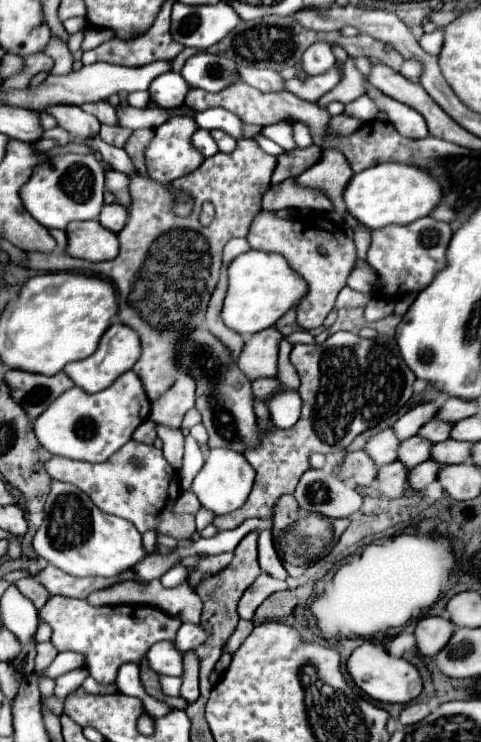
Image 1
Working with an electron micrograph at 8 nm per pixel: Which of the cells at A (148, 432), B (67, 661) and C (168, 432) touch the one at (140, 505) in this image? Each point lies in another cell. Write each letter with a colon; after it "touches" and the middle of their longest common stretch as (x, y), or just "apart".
A: touches (142, 441)
B: apart
C: touches (168, 461)

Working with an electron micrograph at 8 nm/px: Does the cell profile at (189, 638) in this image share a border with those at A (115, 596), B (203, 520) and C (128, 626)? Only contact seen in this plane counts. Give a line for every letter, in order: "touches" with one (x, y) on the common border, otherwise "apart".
A: touches (192, 622)
B: apart
C: touches (177, 632)

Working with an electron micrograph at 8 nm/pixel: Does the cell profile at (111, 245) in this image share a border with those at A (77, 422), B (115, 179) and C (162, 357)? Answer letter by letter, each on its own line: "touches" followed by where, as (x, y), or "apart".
A: apart
B: apart
C: touches (98, 261)

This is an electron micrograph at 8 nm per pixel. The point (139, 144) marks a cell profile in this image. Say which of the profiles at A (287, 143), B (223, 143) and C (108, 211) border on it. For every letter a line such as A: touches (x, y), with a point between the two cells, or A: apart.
A: apart
B: apart
C: apart

